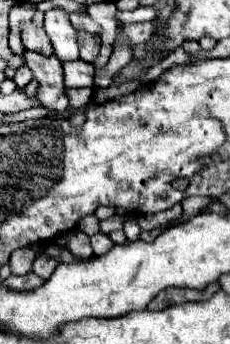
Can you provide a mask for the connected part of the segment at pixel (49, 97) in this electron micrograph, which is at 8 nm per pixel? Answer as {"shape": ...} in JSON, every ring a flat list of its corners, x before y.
{"shape":[[25,50,23,52,23,58,25,58,25,64,33,70,35,74,35,80,39,82,39,88,37,88,37,98,41,102,41,106,61,114,67,110,69,106,69,100,63,92,63,68,61,68,61,62,57,56,41,56,37,52,31,52,31,50]]}

